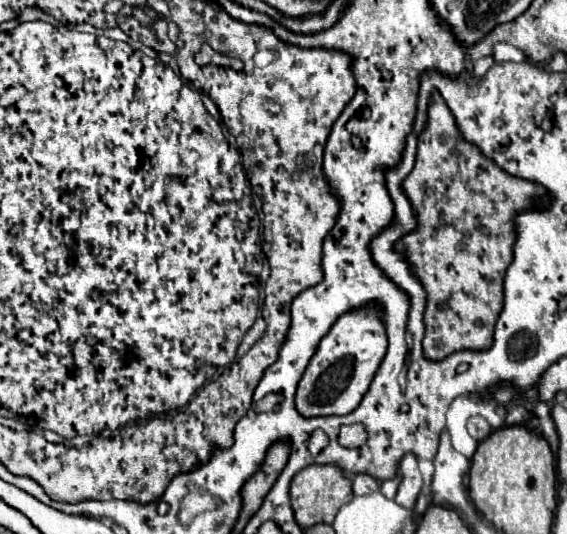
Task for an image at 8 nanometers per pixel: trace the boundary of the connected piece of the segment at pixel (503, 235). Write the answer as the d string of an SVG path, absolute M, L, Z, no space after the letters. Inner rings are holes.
M434 90L432 92L432 98L430 98L430 106L428 106L428 122L424 126L424 130L420 132L418 136L418 150L416 150L416 162L414 162L414 168L412 172L402 180L402 190L404 194L408 196L414 212L416 212L416 220L418 220L418 226L404 234L396 244L394 244L394 250L402 252L406 262L410 264L410 272L412 276L416 276L426 292L426 310L424 310L424 326L426 326L426 334L424 334L424 340L422 340L422 348L424 348L424 356L428 360L444 360L448 354L454 354L454 352L460 352L460 350L486 350L492 346L492 336L494 336L494 324L502 312L502 306L504 306L504 274L506 274L506 268L510 266L512 258L514 258L514 242L516 242L516 232L514 232L514 218L522 212L530 212L530 210L542 210L548 202L550 202L550 194L546 188L542 188L540 184L534 184L534 182L528 182L528 180L522 180L518 176L512 176L508 172L504 172L494 160L486 158L474 144L466 142L456 126L456 120L454 120L454 114L450 112L450 108L446 106L444 98ZM462 312L466 312L466 332L462 332Z

